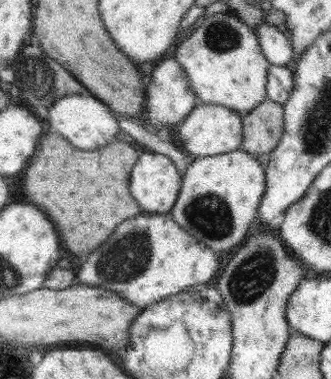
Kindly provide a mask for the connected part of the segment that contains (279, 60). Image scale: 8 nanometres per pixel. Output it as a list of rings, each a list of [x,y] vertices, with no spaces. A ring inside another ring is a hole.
[[[266,23],[258,25],[254,31],[260,48],[270,65],[289,66],[293,64],[297,56],[291,42],[282,31]]]

